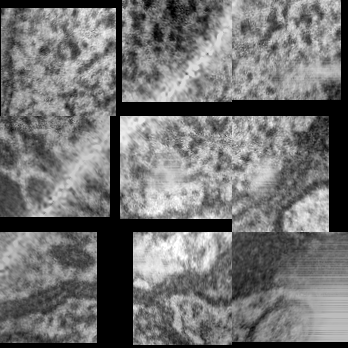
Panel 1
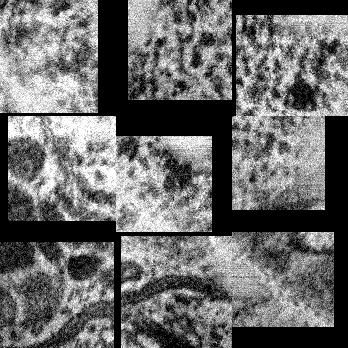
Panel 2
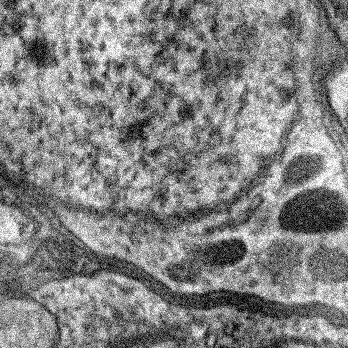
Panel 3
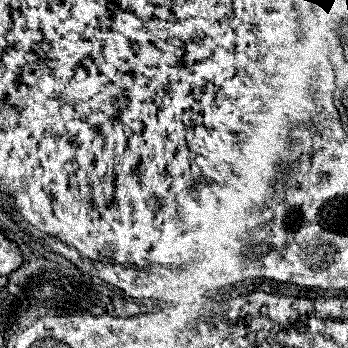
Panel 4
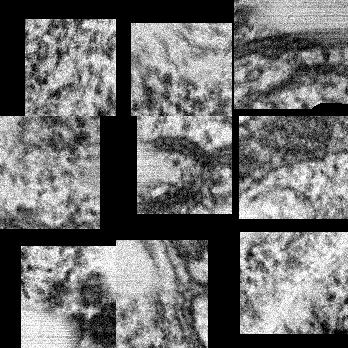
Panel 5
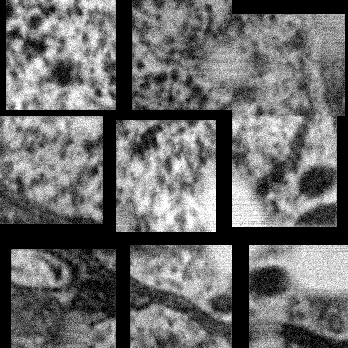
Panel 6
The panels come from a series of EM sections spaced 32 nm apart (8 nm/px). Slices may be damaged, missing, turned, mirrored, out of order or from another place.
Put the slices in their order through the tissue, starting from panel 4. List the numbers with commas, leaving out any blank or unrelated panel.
4, 1, 5, 2, 3, 6

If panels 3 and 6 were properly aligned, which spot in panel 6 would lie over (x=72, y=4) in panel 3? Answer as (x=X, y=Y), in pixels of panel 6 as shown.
(x=93, y=29)

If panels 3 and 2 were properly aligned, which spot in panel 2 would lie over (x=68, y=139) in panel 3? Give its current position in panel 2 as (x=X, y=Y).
(x=251, y=139)

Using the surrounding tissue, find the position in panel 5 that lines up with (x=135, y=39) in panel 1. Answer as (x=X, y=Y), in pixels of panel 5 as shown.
(x=188, y=92)

